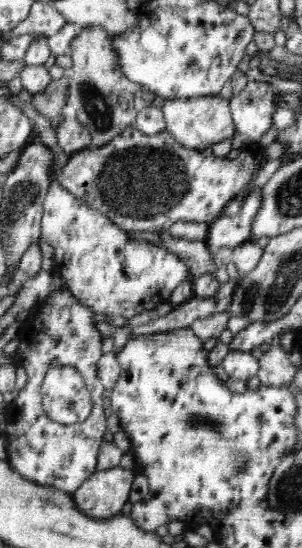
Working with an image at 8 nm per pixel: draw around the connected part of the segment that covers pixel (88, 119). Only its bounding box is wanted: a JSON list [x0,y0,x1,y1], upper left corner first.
[69,26,155,147]

